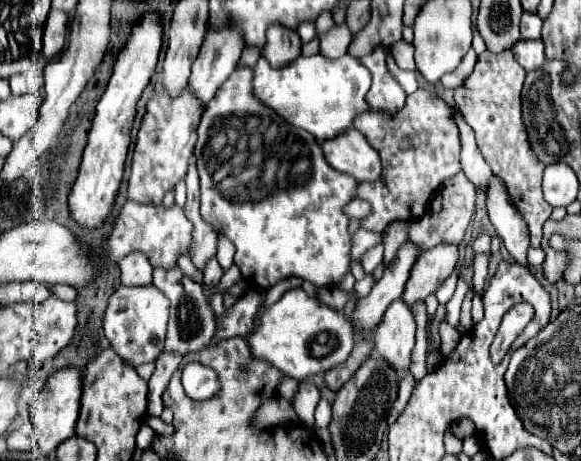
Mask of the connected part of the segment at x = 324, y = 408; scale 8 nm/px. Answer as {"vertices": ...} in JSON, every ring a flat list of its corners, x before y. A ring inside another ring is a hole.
{"vertices":[[320,399,318,409,316,409,316,421,314,421,314,429,328,429,332,421,332,405,326,399]]}

